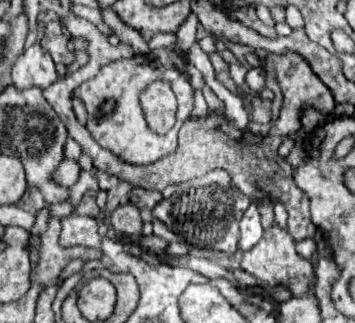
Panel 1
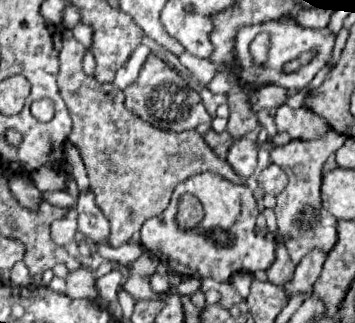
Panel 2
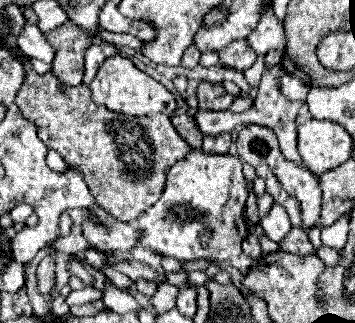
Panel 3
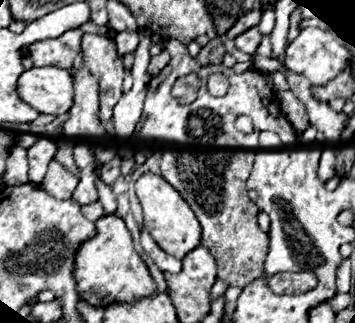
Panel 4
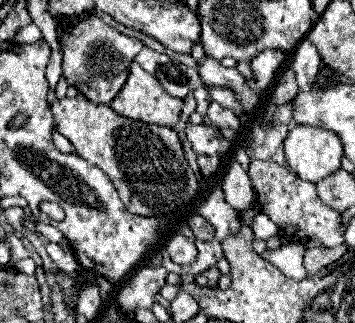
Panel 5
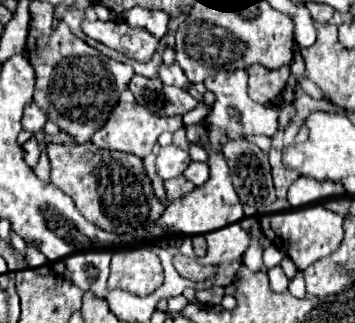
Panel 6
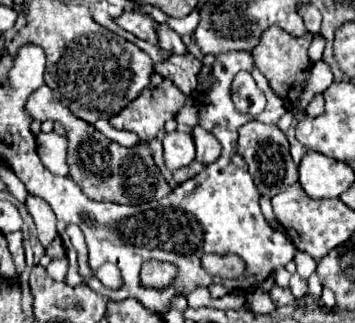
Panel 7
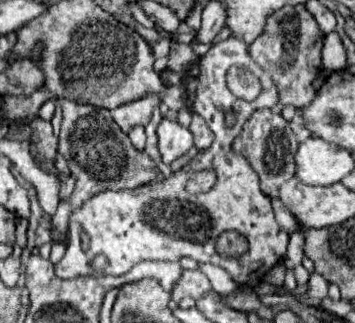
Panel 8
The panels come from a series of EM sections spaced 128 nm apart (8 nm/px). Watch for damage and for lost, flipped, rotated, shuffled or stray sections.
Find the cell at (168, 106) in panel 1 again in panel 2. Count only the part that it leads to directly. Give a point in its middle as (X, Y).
(190, 210)

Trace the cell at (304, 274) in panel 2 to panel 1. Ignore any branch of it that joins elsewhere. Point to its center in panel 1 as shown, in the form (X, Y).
(34, 68)

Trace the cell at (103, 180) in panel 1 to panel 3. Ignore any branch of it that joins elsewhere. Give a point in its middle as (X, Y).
(221, 143)

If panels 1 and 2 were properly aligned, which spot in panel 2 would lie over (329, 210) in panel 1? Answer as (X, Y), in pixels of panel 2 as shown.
(46, 73)

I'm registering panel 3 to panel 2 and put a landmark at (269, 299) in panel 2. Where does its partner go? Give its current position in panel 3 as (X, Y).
(283, 264)

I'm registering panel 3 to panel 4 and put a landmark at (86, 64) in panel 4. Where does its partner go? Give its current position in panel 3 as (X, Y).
(302, 194)

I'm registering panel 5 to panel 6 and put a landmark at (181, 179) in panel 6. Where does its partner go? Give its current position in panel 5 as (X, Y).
(205, 159)

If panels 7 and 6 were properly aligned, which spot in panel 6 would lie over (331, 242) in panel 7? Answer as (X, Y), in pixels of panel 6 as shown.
(307, 242)

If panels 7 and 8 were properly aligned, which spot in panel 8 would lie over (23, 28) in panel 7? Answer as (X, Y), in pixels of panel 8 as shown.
(27, 14)

